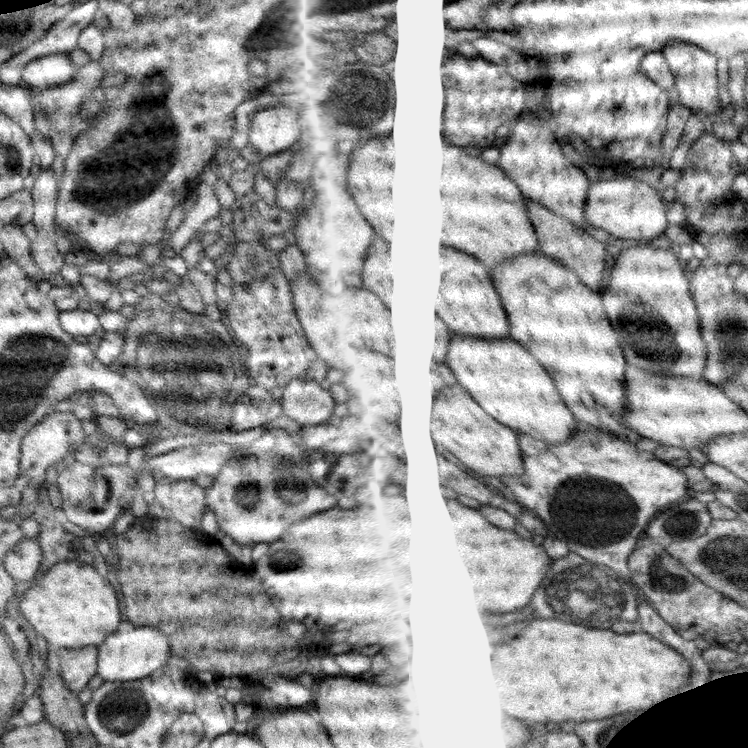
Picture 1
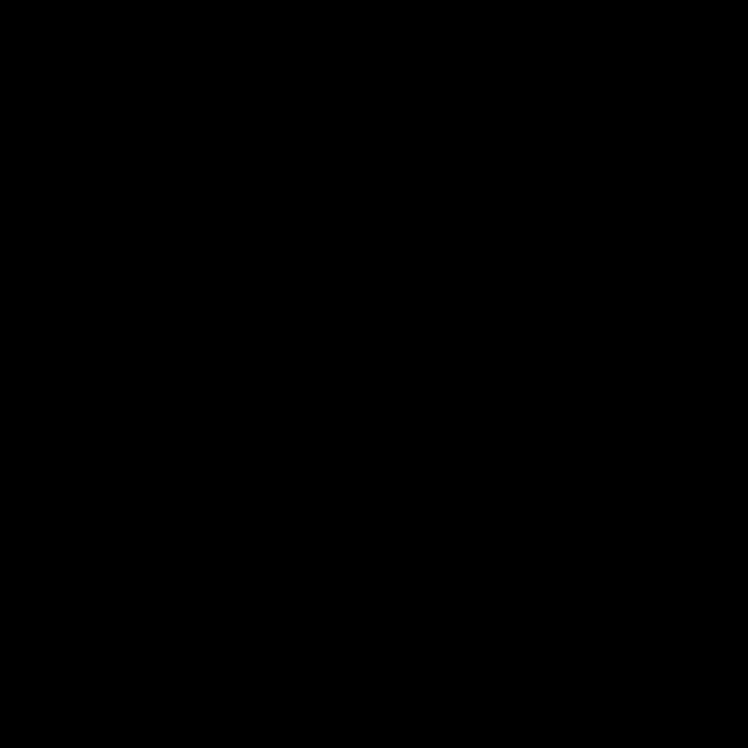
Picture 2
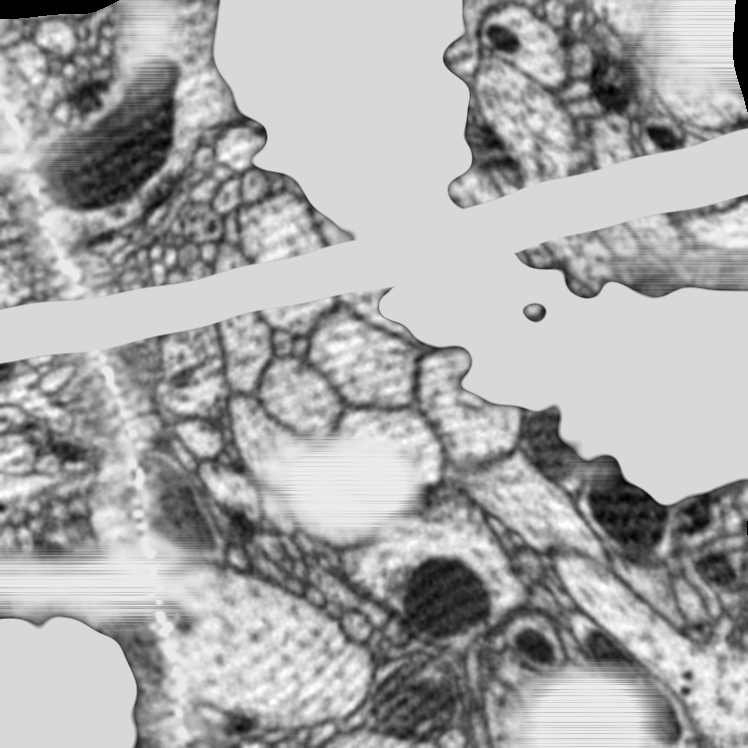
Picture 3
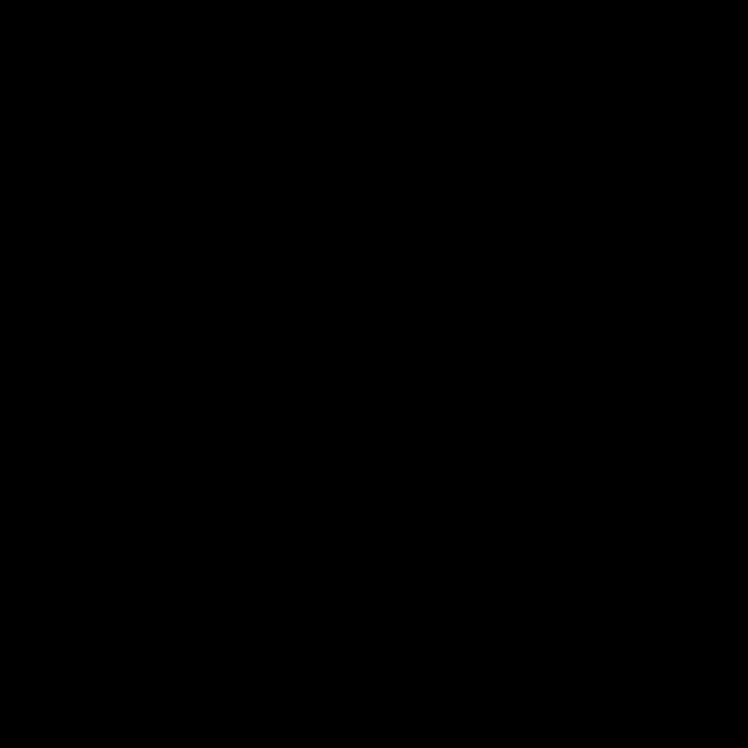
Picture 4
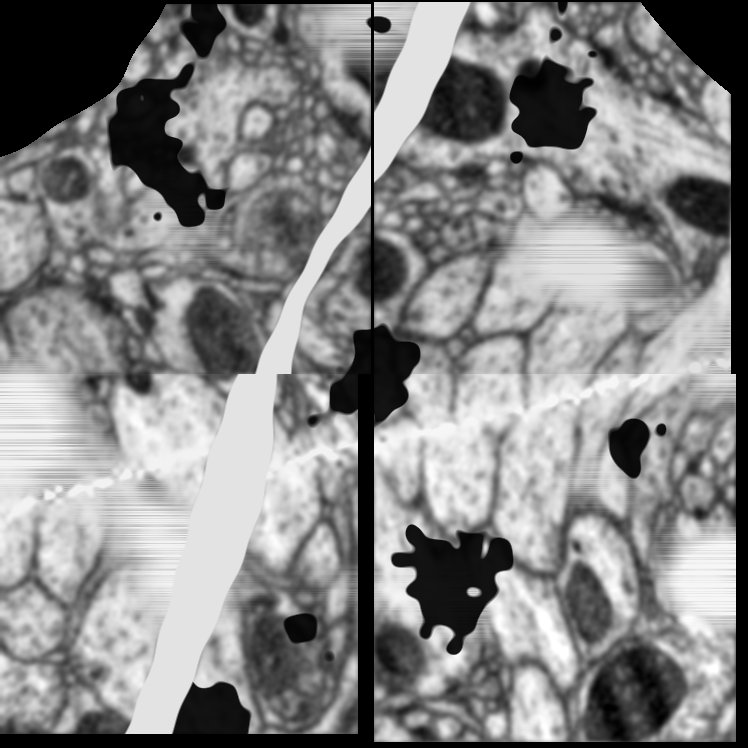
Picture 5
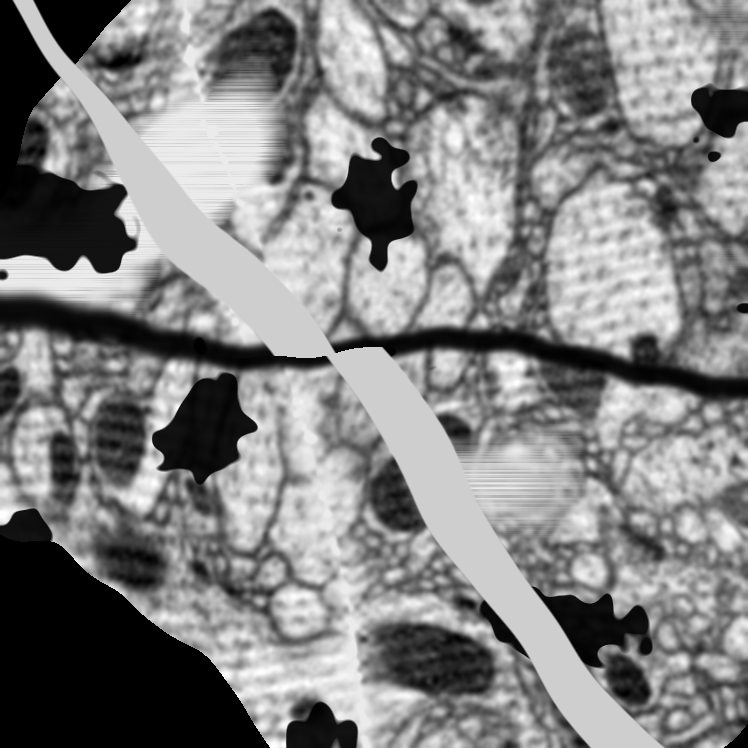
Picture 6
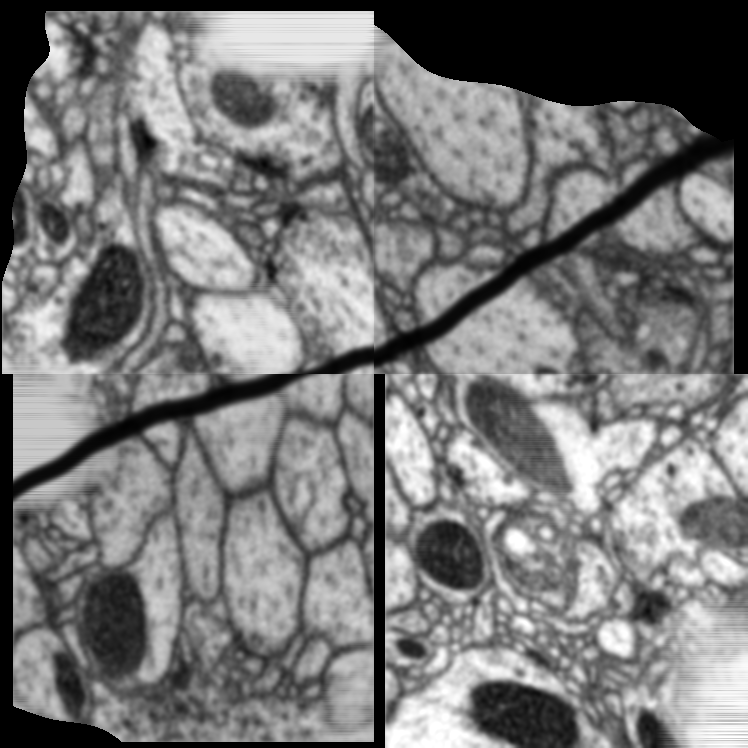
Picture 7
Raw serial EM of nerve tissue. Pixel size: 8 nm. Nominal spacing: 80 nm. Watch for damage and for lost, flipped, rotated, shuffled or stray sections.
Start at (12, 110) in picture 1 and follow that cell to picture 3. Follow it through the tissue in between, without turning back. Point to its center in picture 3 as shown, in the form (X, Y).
(34, 61)

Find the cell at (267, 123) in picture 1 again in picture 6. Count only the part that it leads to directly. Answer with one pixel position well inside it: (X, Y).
(299, 614)

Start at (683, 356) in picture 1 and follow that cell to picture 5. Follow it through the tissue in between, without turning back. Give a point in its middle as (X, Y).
(601, 582)

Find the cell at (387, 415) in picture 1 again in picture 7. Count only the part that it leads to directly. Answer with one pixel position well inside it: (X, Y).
(405, 442)

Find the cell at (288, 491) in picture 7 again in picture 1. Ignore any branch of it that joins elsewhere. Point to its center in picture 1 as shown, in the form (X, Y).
(458, 291)

